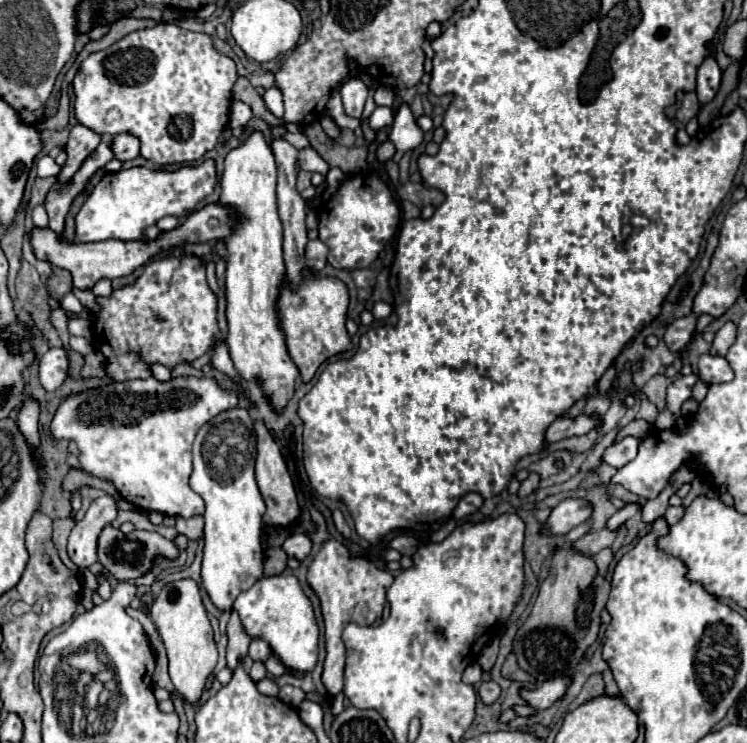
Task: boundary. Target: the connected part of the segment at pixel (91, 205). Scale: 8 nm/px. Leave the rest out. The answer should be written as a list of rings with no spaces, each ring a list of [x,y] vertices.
[[[205,159],[199,165],[185,165],[175,171],[151,167],[151,165],[135,165],[131,169],[121,169],[117,173],[107,173],[95,185],[93,193],[83,203],[81,211],[75,217],[75,233],[81,243],[89,241],[105,241],[105,239],[121,239],[131,241],[139,239],[139,233],[147,225],[155,225],[157,219],[173,215],[183,219],[189,215],[197,203],[209,197],[217,185],[217,169],[213,159]]]

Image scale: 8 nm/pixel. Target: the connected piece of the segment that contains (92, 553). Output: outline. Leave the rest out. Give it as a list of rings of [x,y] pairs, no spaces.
[[[103,495],[103,497],[95,499],[91,503],[89,511],[85,513],[85,517],[75,523],[75,527],[69,535],[67,553],[79,569],[87,569],[99,561],[97,559],[99,533],[115,517],[117,517],[117,499],[111,495]]]

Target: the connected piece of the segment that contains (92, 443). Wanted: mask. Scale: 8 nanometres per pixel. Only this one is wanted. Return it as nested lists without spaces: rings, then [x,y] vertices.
[[[153,377],[149,379],[135,379],[123,383],[109,383],[95,391],[83,391],[79,395],[67,397],[53,421],[51,433],[55,439],[73,439],[81,451],[79,461],[81,469],[87,473],[111,479],[117,487],[119,495],[135,507],[145,511],[159,511],[163,515],[173,517],[195,517],[203,515],[205,503],[203,499],[189,487],[191,477],[191,445],[195,433],[201,425],[211,421],[221,411],[233,409],[237,405],[237,393],[223,391],[215,379],[211,377],[179,377],[167,383],[159,383]]]

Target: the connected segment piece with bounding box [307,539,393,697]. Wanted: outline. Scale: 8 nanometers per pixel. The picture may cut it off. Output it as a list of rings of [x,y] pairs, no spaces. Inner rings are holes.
[[[329,539],[323,543],[323,549],[317,553],[315,561],[309,567],[307,583],[315,591],[321,603],[323,623],[325,623],[325,649],[327,657],[323,663],[321,681],[325,691],[335,697],[343,691],[343,665],[345,665],[345,647],[341,641],[341,633],[347,625],[371,625],[375,623],[385,607],[385,593],[387,587],[393,583],[393,575],[387,569],[377,569],[375,565],[365,565],[359,557],[353,557],[347,547],[337,541]]]

